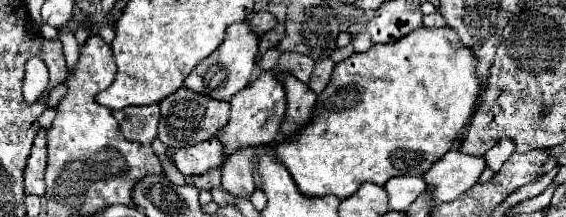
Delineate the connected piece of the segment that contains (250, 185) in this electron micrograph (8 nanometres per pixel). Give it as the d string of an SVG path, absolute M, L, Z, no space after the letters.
M252 148L238 150L226 158L222 166L222 188L234 198L250 198L254 192L254 162L256 154Z

